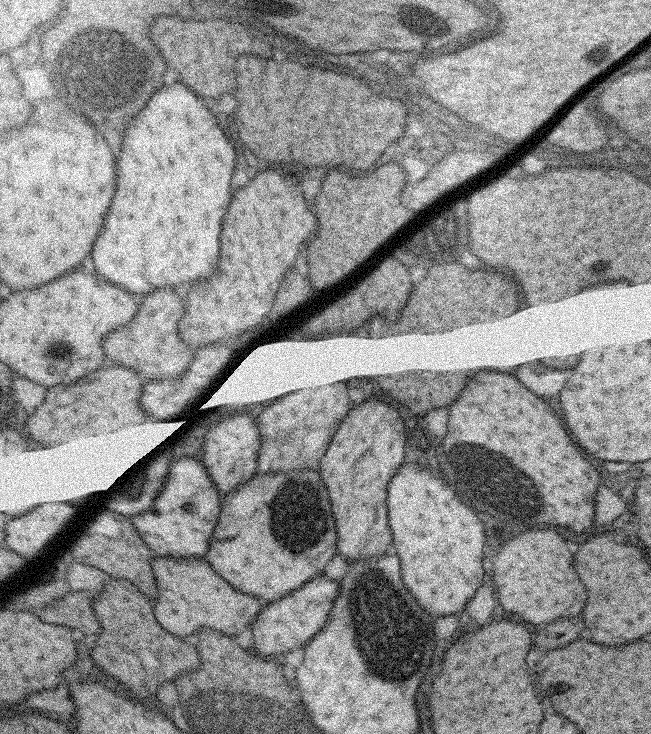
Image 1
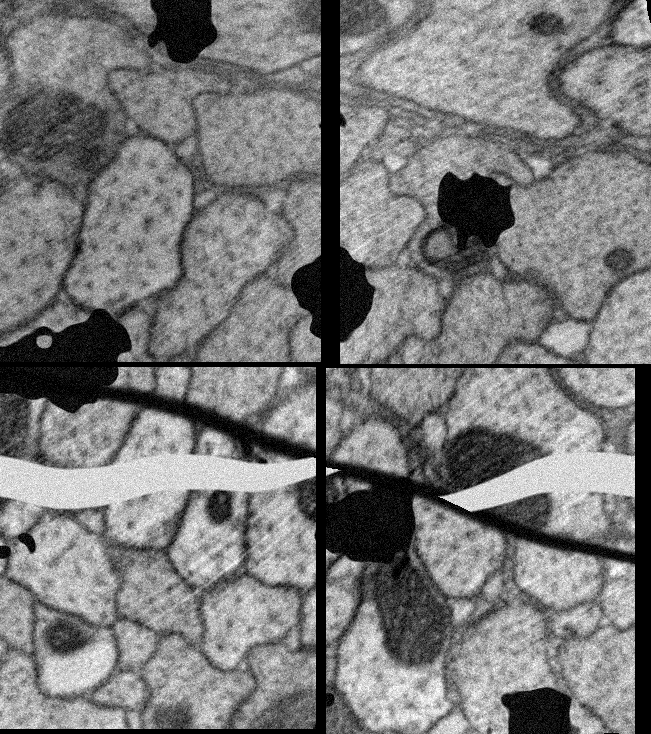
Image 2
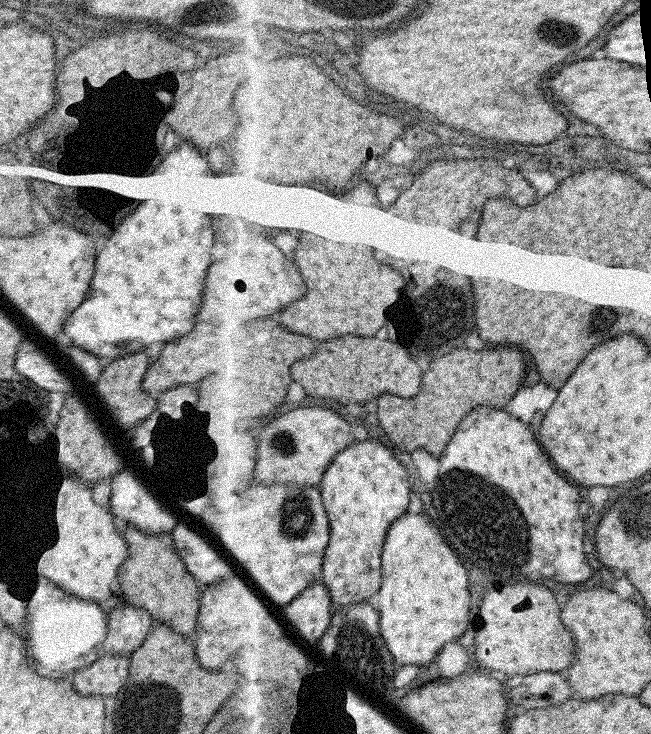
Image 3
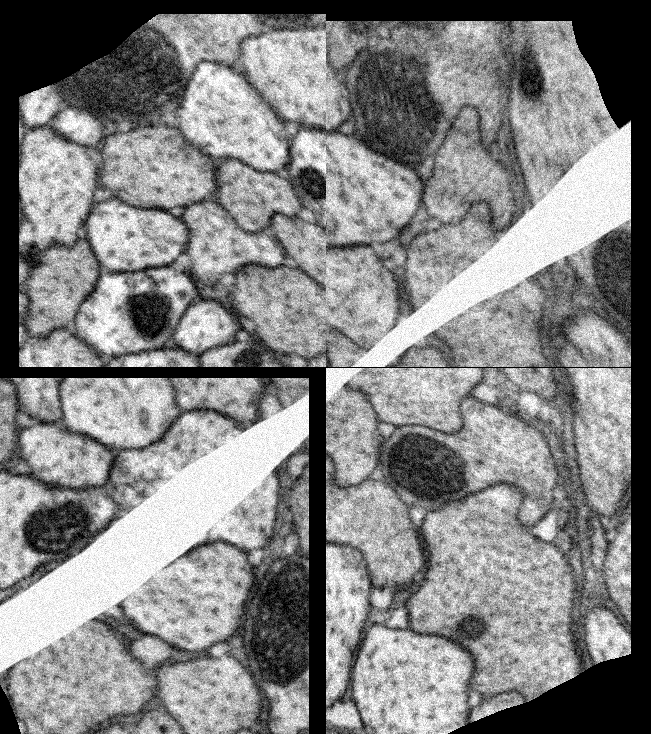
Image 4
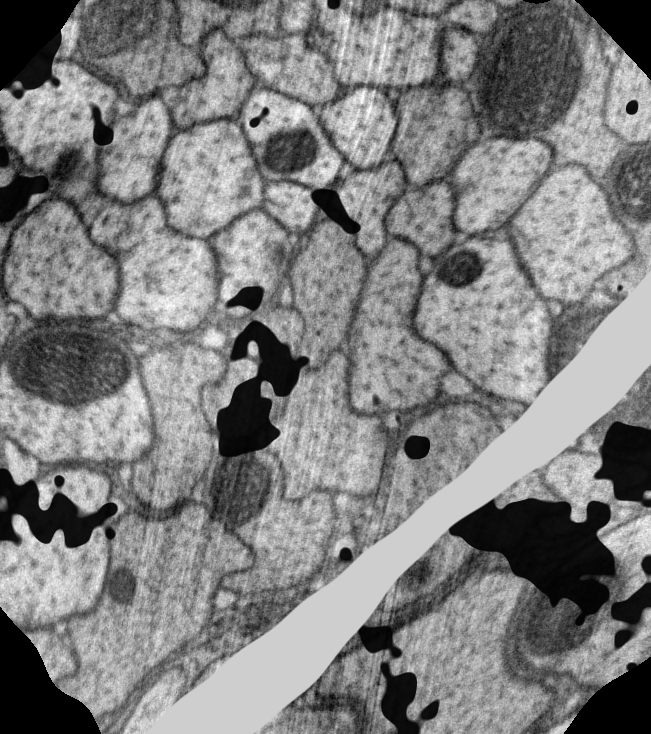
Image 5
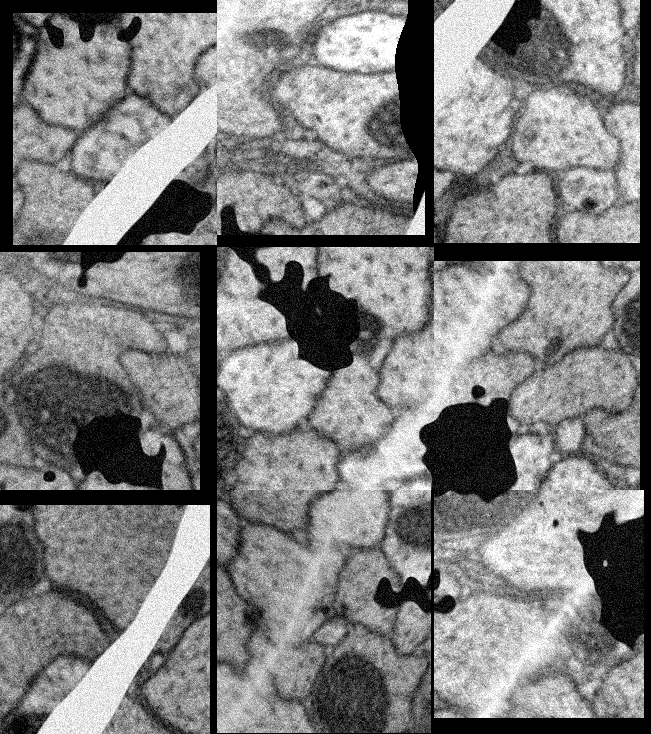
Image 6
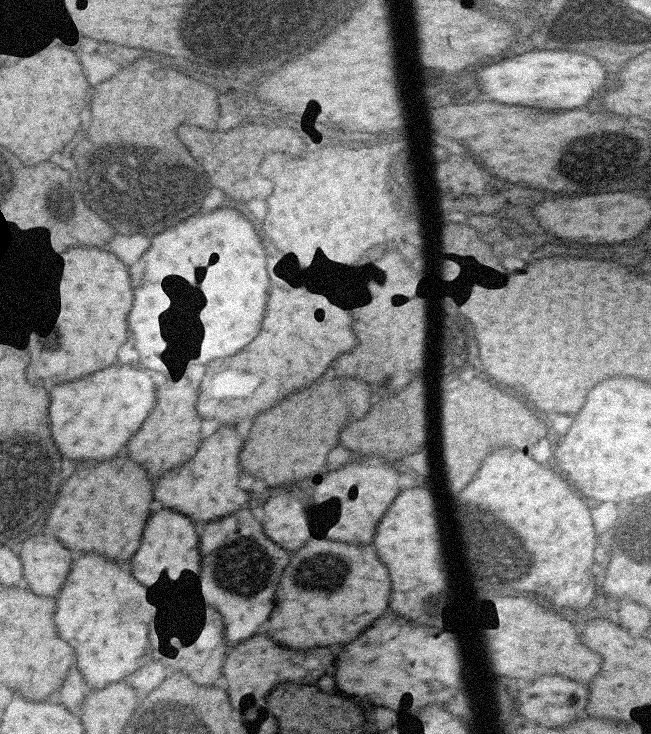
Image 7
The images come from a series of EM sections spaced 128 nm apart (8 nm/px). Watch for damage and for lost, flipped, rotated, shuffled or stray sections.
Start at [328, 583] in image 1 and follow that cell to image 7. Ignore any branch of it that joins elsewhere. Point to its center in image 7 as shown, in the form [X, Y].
[403, 666]

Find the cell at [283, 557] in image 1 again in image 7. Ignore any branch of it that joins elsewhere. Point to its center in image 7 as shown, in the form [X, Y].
[335, 591]

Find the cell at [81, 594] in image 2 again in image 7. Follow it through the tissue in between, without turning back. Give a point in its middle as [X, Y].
[108, 614]

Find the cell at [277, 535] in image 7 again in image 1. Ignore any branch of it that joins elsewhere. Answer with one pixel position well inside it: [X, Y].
[232, 449]

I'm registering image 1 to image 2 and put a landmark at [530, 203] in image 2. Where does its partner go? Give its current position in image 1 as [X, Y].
[517, 207]

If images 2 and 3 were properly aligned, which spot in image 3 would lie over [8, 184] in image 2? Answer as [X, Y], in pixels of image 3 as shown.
[27, 209]

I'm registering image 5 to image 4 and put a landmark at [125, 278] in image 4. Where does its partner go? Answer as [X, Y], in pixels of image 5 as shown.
[329, 134]

